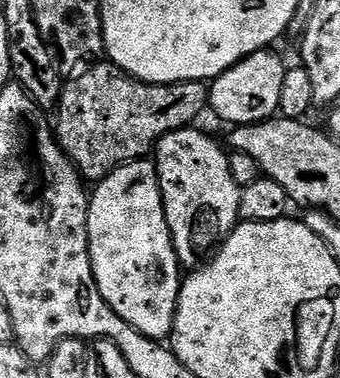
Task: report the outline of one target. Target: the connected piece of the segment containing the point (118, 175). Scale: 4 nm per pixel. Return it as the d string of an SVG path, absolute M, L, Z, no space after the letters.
M149 158L131 159L115 167L95 187L86 208L94 284L128 326L150 339L169 340L178 304L180 264L164 213L158 169Z

